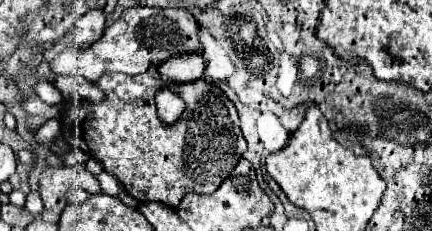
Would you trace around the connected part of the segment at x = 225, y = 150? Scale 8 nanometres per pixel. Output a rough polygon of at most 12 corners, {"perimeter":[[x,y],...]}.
{"perimeter":[[159,67],[109,73],[61,135],[139,203],[213,193],[247,151],[205,79],[159,119]]}

